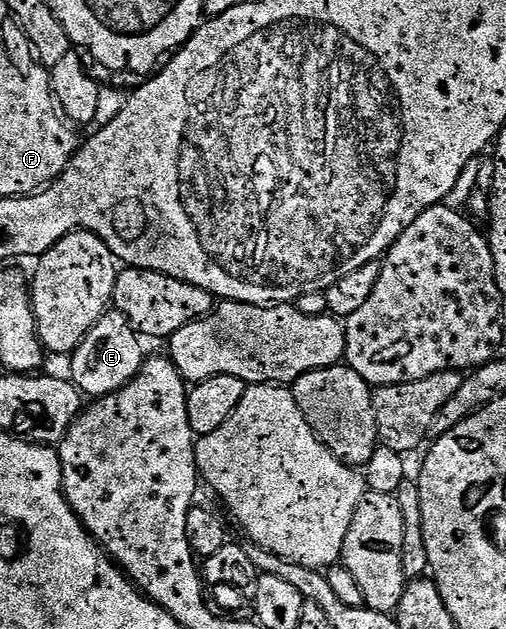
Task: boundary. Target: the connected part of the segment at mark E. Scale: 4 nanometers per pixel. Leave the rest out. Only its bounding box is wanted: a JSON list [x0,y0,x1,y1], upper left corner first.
[69,308,145,399]

